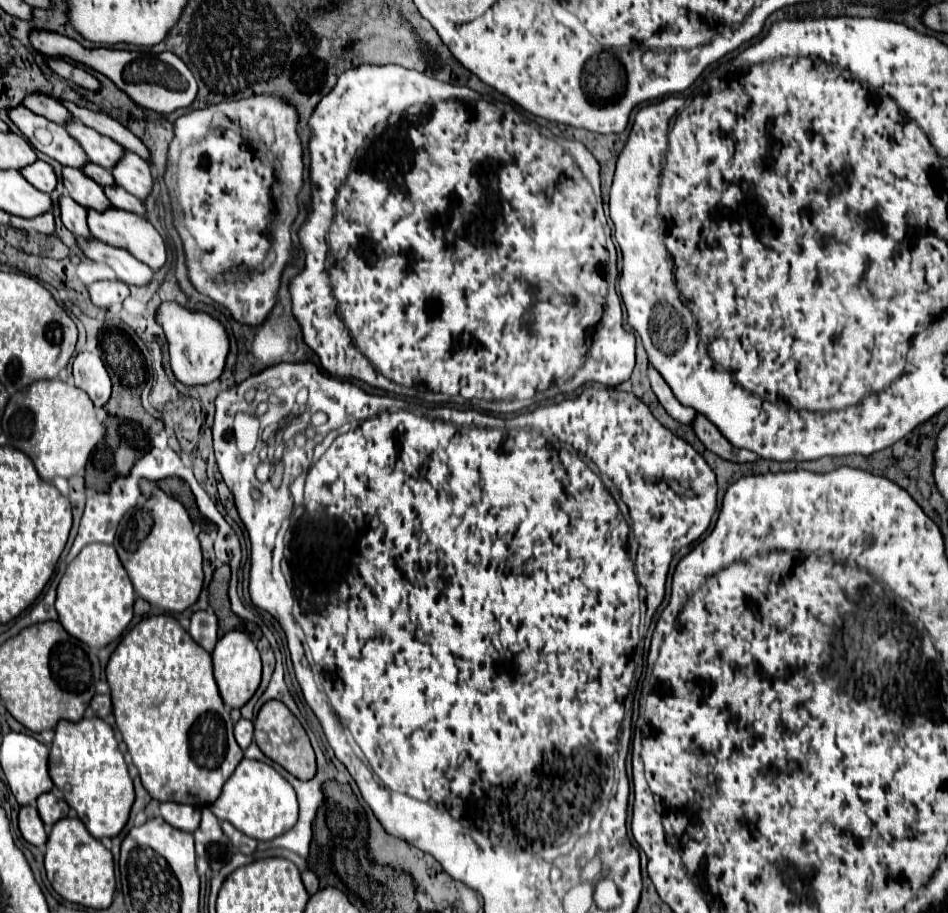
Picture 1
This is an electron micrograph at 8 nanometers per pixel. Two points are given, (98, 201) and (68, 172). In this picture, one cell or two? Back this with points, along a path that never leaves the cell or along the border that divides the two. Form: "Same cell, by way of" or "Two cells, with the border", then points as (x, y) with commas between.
Same cell, by way of (94, 192)

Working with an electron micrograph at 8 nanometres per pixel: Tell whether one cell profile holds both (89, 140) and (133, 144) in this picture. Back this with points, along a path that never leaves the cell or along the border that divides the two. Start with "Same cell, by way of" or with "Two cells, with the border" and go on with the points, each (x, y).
Two cells, with the border (71, 117), (80, 121), (83, 125), (98, 131), (101, 135), (110, 137), (119, 145), (122, 145), (124, 149)

